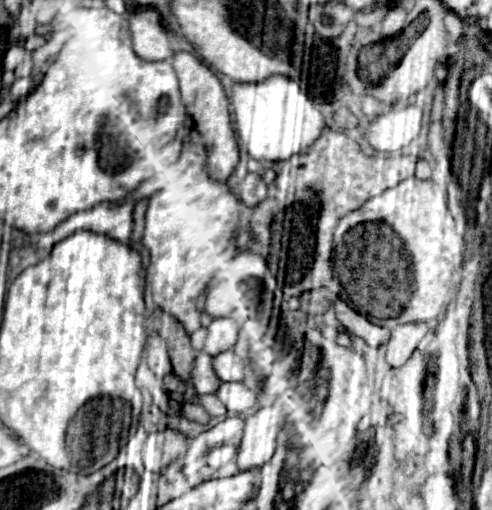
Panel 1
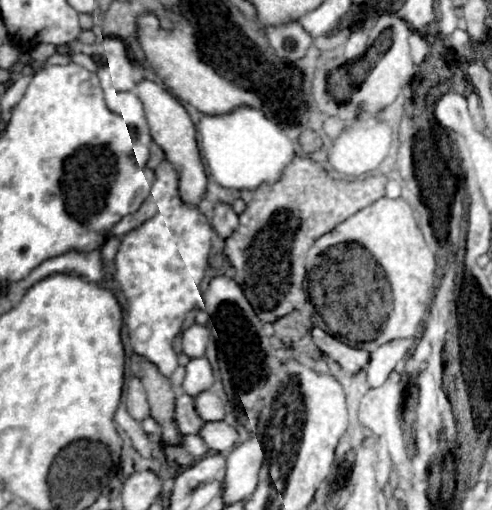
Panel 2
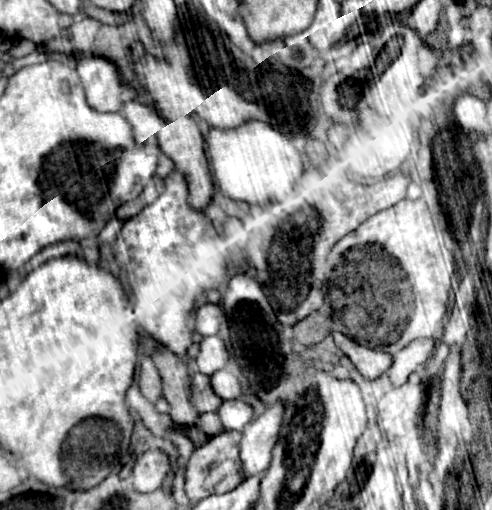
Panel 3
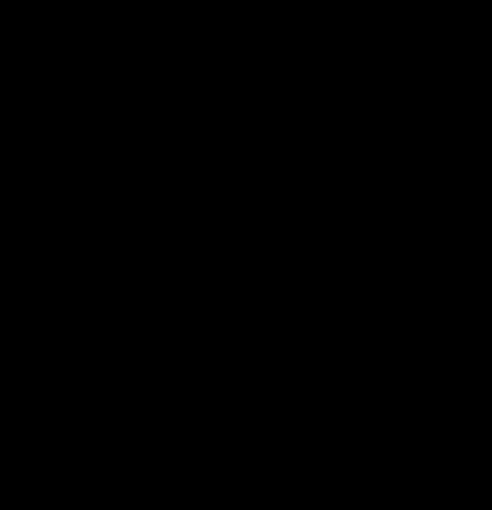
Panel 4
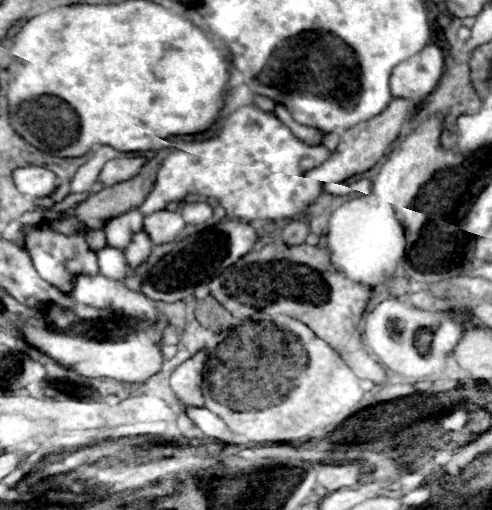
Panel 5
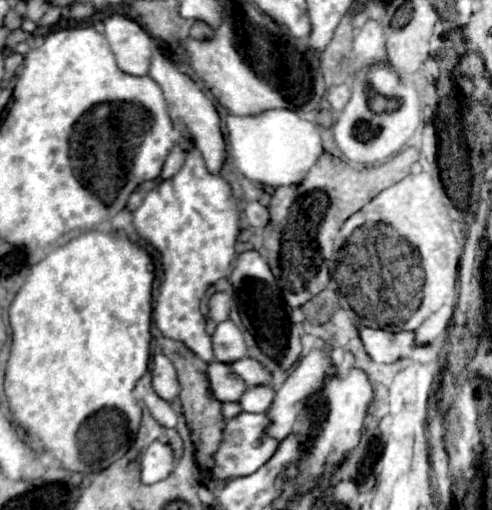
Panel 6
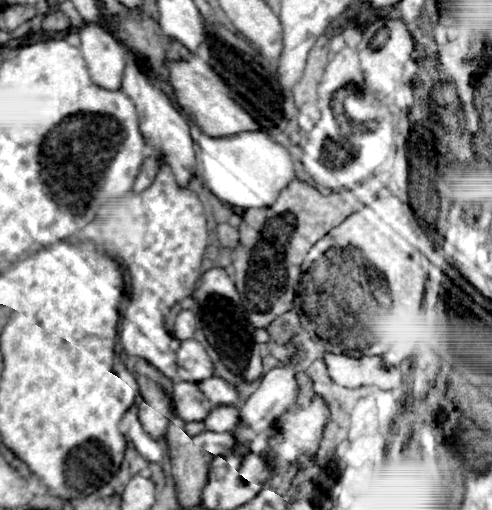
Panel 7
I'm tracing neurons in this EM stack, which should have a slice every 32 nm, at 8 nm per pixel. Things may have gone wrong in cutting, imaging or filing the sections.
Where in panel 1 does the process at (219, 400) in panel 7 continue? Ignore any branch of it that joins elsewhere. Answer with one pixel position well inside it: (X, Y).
(228, 366)

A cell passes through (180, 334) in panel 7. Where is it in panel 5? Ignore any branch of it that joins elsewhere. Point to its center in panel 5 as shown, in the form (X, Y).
(195, 213)

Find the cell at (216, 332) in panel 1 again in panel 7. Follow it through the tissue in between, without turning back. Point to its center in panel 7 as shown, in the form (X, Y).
(193, 365)

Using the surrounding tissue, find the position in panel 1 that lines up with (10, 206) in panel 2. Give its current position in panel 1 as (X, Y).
(41, 159)

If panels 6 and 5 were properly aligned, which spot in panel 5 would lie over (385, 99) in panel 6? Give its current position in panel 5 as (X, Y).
(429, 343)

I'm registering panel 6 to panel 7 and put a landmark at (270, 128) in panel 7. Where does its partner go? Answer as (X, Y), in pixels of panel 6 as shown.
(299, 108)

